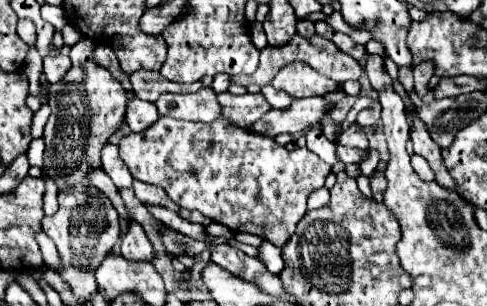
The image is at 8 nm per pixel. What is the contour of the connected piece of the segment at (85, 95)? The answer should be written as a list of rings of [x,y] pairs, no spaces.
[[[82,37],[76,45],[70,47],[70,57],[72,59],[72,79],[78,81],[78,83],[68,83],[68,75],[64,81],[56,83],[50,87],[50,97],[48,97],[48,103],[52,107],[52,115],[44,127],[44,143],[46,143],[46,151],[44,151],[44,165],[42,165],[42,171],[54,179],[54,183],[58,185],[58,191],[64,191],[66,187],[70,185],[84,185],[84,187],[90,187],[90,181],[88,181],[88,171],[90,169],[100,169],[100,151],[102,147],[108,143],[108,139],[124,125],[124,113],[126,113],[126,103],[128,103],[128,95],[124,91],[124,87],[110,75],[110,71],[102,69],[94,59],[92,59],[92,53],[94,53],[94,43],[88,41],[86,37]]]

